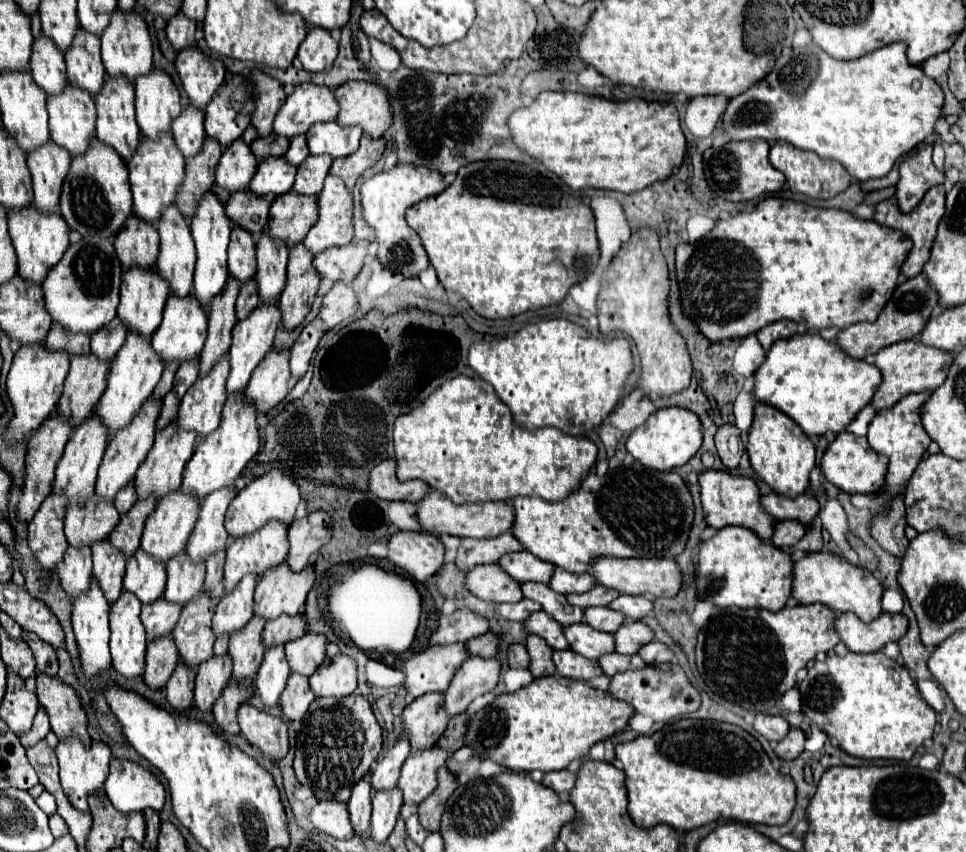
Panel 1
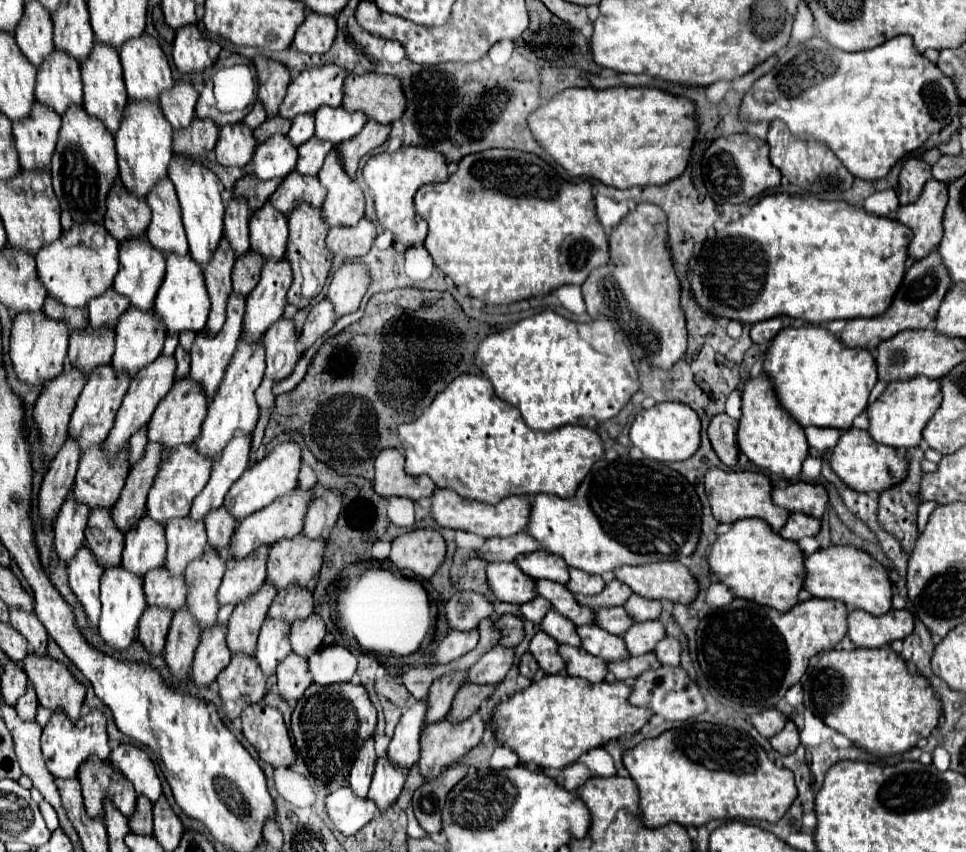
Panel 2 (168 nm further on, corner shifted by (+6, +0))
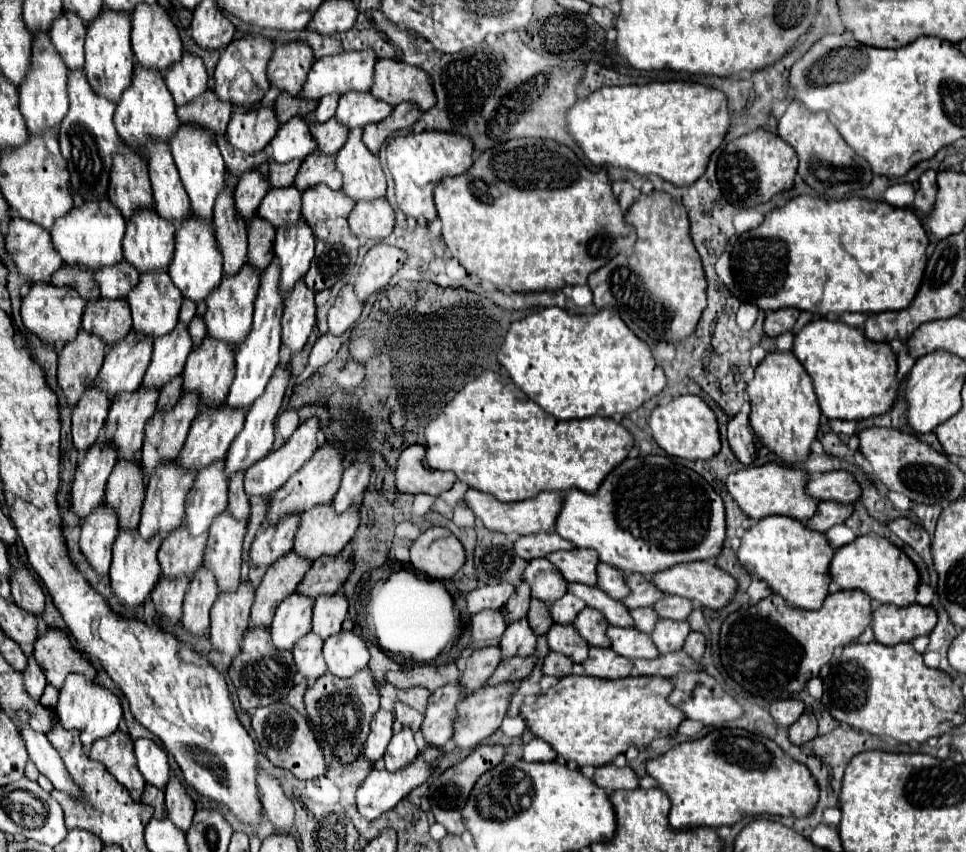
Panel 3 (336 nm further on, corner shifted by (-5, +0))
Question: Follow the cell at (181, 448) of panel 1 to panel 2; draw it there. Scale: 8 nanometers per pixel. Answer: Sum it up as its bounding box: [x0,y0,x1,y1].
[147,378,207,460]

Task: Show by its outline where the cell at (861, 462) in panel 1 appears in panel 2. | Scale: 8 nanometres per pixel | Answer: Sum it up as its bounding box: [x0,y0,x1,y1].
[829,428,907,494]

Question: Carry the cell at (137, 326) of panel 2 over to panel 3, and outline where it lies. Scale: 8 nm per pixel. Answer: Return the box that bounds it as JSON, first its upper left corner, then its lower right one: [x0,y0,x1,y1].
[126,270,182,338]

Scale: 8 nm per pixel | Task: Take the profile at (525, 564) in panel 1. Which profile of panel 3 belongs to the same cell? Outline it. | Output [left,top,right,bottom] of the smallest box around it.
[548,548,598,586]

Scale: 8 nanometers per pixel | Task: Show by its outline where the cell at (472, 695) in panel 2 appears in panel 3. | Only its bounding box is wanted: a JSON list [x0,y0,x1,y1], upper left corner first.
[488,654,536,684]

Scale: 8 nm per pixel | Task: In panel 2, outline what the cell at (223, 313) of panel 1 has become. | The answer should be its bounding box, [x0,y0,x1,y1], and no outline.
[205,240,235,338]

